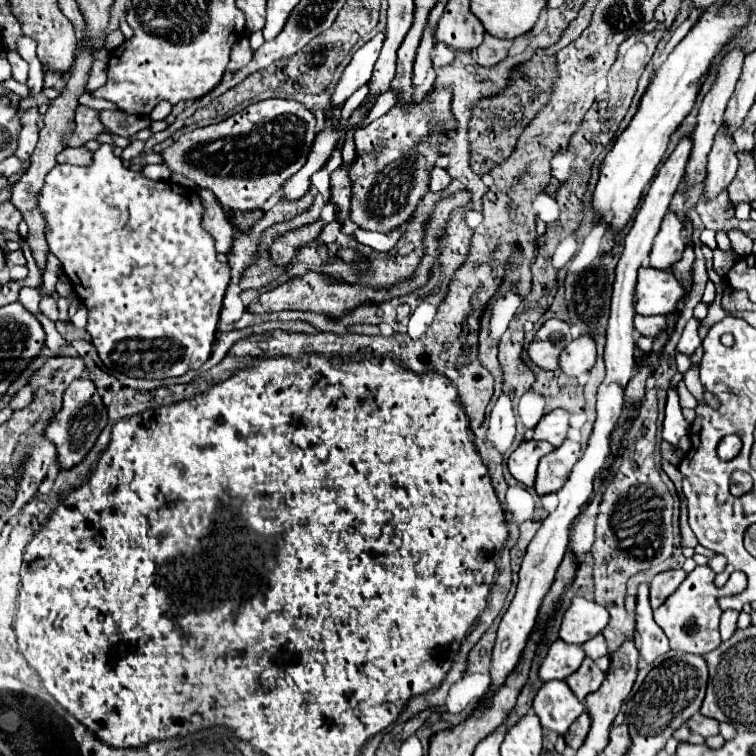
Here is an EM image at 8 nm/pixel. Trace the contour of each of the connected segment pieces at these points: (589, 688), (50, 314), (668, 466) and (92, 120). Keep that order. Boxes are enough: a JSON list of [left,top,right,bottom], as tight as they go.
[[566,657,604,701],[38,297,58,323],[662,459,682,493],[64,107,104,147]]

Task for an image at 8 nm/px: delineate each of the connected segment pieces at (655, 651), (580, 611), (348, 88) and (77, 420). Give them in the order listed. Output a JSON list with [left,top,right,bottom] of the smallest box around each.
[[636,585,670,663],[560,597,608,643],[330,33,384,109],[44,377,108,469]]

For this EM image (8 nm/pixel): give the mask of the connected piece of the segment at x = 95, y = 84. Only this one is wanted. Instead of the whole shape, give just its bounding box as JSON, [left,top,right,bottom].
[86,61,108,91]

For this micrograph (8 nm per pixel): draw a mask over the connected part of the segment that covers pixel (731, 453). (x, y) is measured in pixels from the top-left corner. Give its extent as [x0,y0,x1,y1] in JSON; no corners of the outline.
[718,435,742,461]

